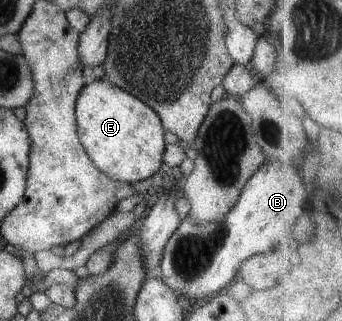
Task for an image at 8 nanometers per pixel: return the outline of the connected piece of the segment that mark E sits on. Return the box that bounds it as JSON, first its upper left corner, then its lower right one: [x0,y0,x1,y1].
[75,78,167,185]

